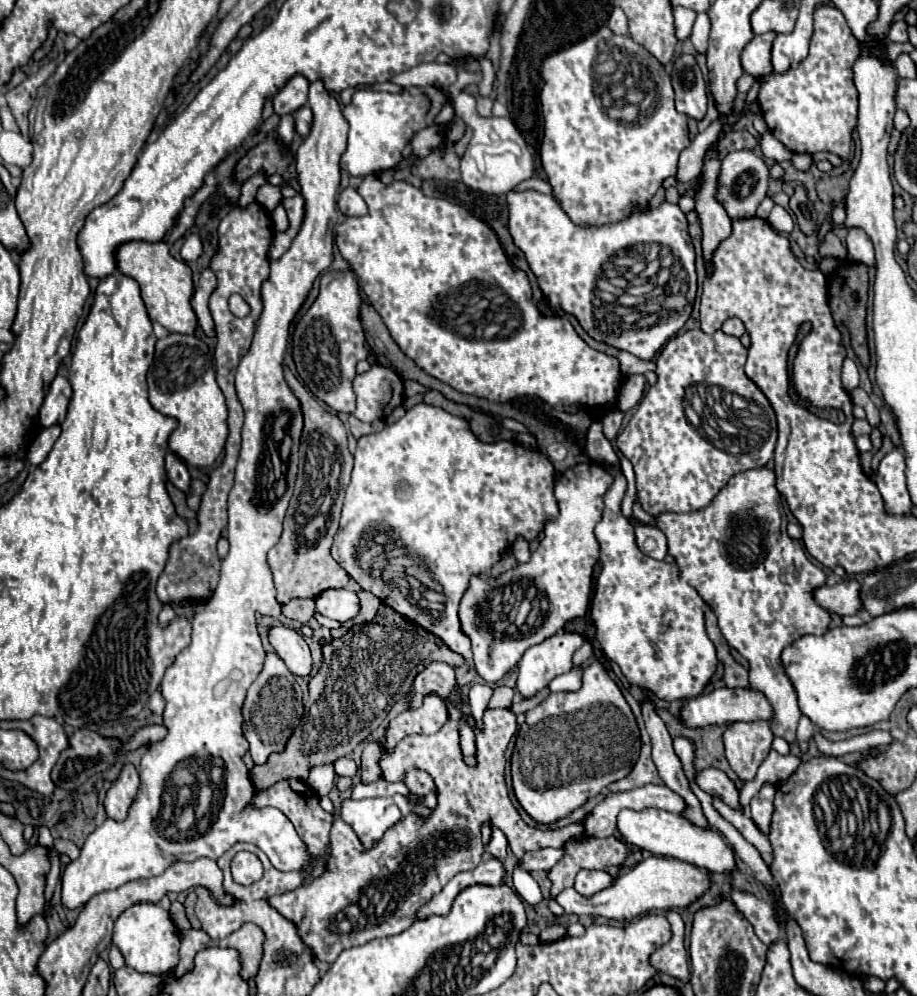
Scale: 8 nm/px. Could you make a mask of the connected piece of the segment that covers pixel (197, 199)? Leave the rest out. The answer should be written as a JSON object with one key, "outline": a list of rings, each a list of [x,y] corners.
{"outline":[[[203,185],[193,195],[193,203],[181,212],[177,225],[173,228],[171,238],[159,243],[131,241],[119,247],[117,251],[117,269],[121,273],[129,273],[129,277],[137,279],[141,285],[141,297],[147,305],[147,313],[151,321],[161,323],[169,333],[189,333],[193,335],[197,329],[197,315],[191,307],[193,297],[193,277],[191,269],[185,261],[177,261],[171,257],[170,245],[192,228],[204,202],[216,191],[216,186]]]}

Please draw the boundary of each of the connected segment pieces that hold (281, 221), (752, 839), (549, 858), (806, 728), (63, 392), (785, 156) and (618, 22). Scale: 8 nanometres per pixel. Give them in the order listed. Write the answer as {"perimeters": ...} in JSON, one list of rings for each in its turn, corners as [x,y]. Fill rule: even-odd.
{"perimeters":[[[[279,205],[275,211],[273,211],[273,225],[275,225],[275,231],[279,231],[279,233],[283,233],[283,231],[287,231],[289,229],[289,219],[287,219],[287,213],[285,213],[285,209]]],[[[713,797],[713,807],[715,807],[717,813],[719,813],[725,821],[729,821],[751,845],[755,845],[755,847],[759,849],[759,853],[761,853],[761,857],[765,859],[765,863],[771,863],[771,859],[773,859],[771,843],[769,843],[769,839],[765,837],[765,833],[761,833],[759,827],[757,827],[747,815],[743,815],[741,811],[729,807],[729,805],[723,803],[719,797]]],[[[539,849],[525,853],[519,859],[519,867],[523,871],[549,871],[563,857],[563,849]]],[[[801,717],[801,721],[799,721],[799,729],[797,729],[797,739],[799,739],[799,749],[801,749],[801,753],[807,753],[807,749],[809,749],[809,741],[811,741],[811,737],[813,737],[813,725],[809,723],[809,719],[805,719],[805,717]]],[[[57,375],[51,383],[51,389],[43,401],[41,407],[41,427],[51,427],[51,425],[61,425],[65,419],[65,411],[69,405],[69,395],[71,387],[69,381],[63,375]]],[[[765,131],[765,133],[763,133],[763,139],[761,139],[759,145],[761,145],[763,155],[769,157],[769,159],[773,159],[773,161],[777,161],[777,163],[789,161],[789,159],[793,157],[793,153],[791,153],[781,141],[777,141],[771,131]]],[[[613,7],[611,17],[607,21],[607,27],[615,33],[615,35],[627,35],[627,17],[619,7]]]]}

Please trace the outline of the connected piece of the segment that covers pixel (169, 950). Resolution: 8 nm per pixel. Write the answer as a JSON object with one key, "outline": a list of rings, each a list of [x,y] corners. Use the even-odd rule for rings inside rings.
{"outline":[[[137,903],[129,907],[115,923],[113,945],[117,945],[117,949],[123,953],[125,963],[139,973],[161,975],[179,963],[177,927],[173,925],[169,913],[155,903]]]}

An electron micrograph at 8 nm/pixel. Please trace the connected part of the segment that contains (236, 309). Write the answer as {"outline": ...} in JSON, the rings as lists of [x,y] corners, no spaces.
{"outline":[[[233,295],[229,299],[229,309],[233,315],[241,315],[241,317],[245,317],[249,313],[249,305],[245,303],[245,299],[241,295]]]}

